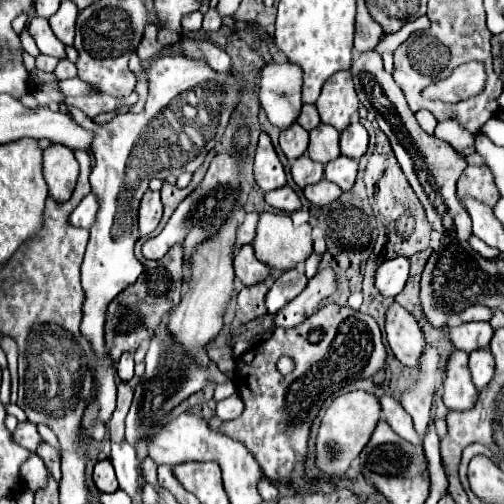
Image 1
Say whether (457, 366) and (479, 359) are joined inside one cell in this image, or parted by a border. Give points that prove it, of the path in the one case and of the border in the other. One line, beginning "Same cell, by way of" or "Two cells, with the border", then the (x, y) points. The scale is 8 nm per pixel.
Two cells, with the border (468, 353), (468, 365), (472, 376), (472, 381), (473, 384), (477, 387), (477, 390), (480, 391)

